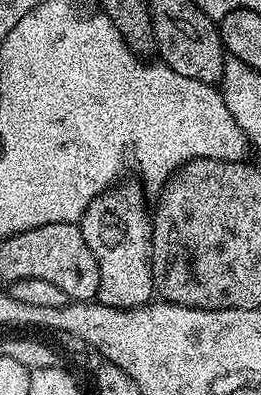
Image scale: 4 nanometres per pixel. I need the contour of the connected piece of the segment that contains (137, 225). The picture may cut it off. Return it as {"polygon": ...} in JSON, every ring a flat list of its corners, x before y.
{"polygon":[[116,185,106,194,100,194,99,197,94,198,83,217,78,219,77,225,85,236,85,244,89,244,89,252,93,252,101,272,98,301,113,308,131,310,135,306,146,306,148,302,152,301,155,294,155,285,151,275,151,224,153,218,149,213,149,206,147,210,146,204,143,203,142,192,144,193,144,191,138,185,136,185,137,187,123,185]]}

